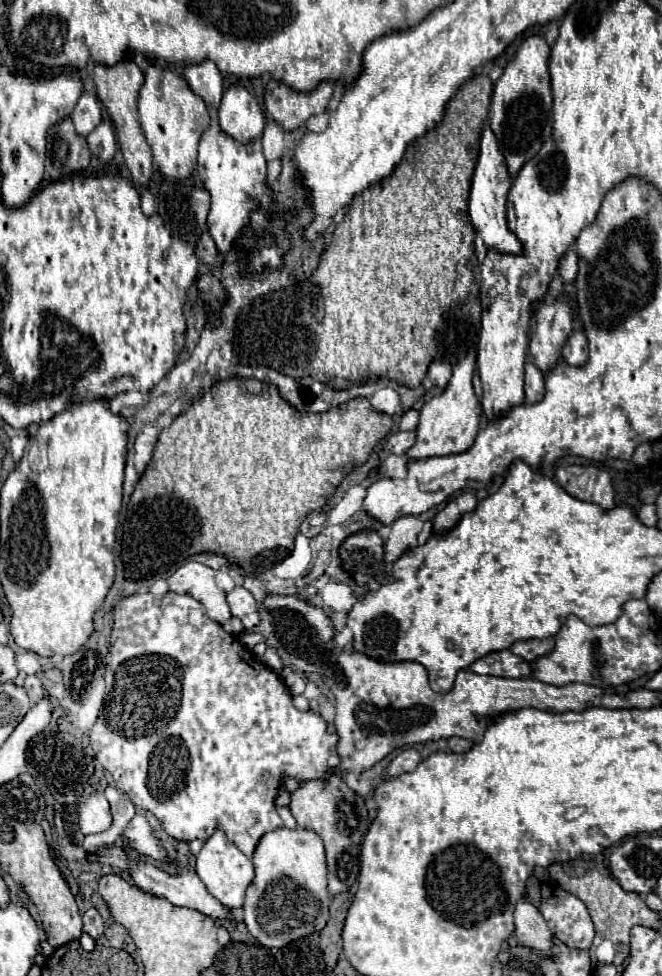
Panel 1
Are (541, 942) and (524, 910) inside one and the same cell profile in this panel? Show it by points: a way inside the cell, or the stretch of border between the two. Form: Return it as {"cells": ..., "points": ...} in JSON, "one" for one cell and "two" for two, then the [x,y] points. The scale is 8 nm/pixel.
{"cells":"one","points":[[536,926]]}

